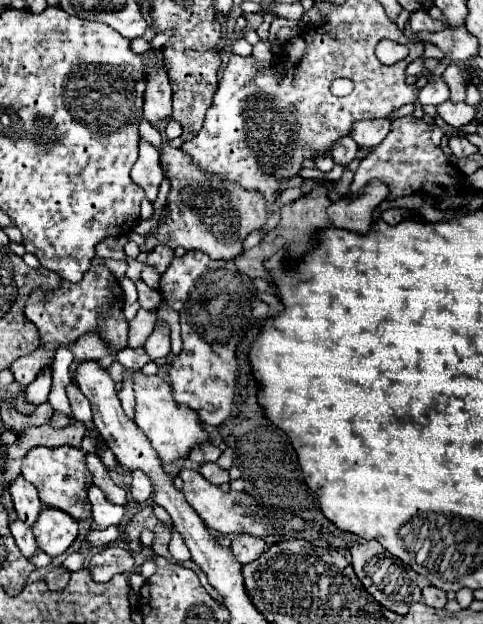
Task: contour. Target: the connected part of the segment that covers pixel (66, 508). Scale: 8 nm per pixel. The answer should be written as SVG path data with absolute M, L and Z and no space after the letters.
M86 430L80 446L64 444L60 448L36 446L22 460L22 476L38 490L40 500L50 506L70 514L74 520L90 518L90 502L88 502L88 486L92 484L92 474L86 468L86 456L98 454L98 444L104 440L96 430Z

